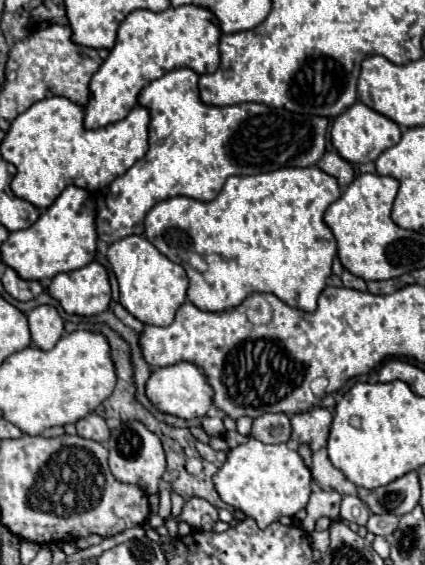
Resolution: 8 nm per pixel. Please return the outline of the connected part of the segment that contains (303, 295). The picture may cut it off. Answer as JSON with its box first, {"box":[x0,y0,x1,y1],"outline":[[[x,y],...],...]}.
{"box":[146,167,340,313],"outline":[[[284,167],[284,169],[276,169],[270,173],[260,173],[260,175],[244,175],[244,177],[228,177],[220,195],[214,201],[194,201],[188,197],[172,197],[166,201],[156,203],[148,215],[146,215],[146,239],[162,253],[166,255],[170,261],[182,265],[186,269],[188,275],[188,291],[186,297],[192,305],[196,305],[202,311],[226,311],[232,307],[238,307],[250,293],[272,293],[278,299],[282,299],[284,303],[288,303],[290,307],[302,309],[306,313],[316,311],[316,299],[322,293],[322,289],[326,287],[326,277],[332,273],[332,261],[336,257],[336,243],[334,243],[334,235],[328,229],[328,225],[324,223],[324,213],[330,207],[330,203],[334,203],[340,197],[340,187],[338,183],[334,183],[334,179],[330,179],[330,175],[326,175],[324,171],[320,171],[318,167]]]}

